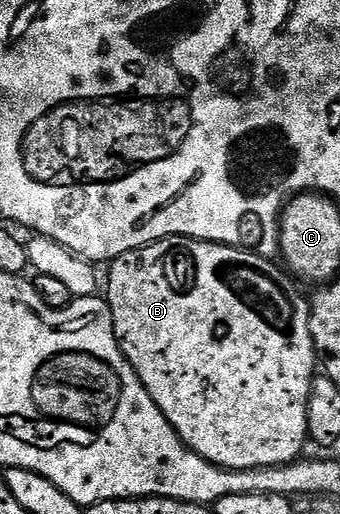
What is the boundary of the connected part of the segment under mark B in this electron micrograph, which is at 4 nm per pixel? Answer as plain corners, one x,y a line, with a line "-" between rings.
205,240
178,242
166,247
151,244
143,252
129,252
127,256
113,261
109,268
110,277
107,280
105,277
104,280
104,299
112,310
114,333
122,353
126,355
127,362
134,368
134,373
138,375
156,406
166,415
178,437
192,451
208,463
215,464
217,468
229,468
231,472
283,468
286,464
295,463
305,453
302,451
308,445
308,398
316,375
314,363
319,363
320,356
314,347
310,329
311,301
307,297
305,300
294,289
295,281
282,268
283,273
274,262
253,251
229,248
222,244
207,244

